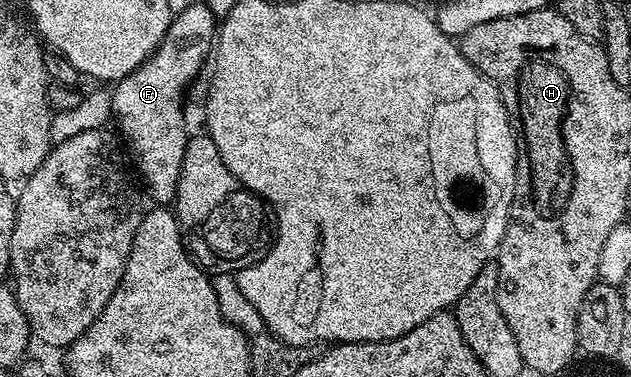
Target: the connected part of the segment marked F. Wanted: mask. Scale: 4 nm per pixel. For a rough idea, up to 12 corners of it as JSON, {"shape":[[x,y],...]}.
{"shape":[[156,51],[110,92],[119,135],[160,206],[190,135],[200,52]]}

